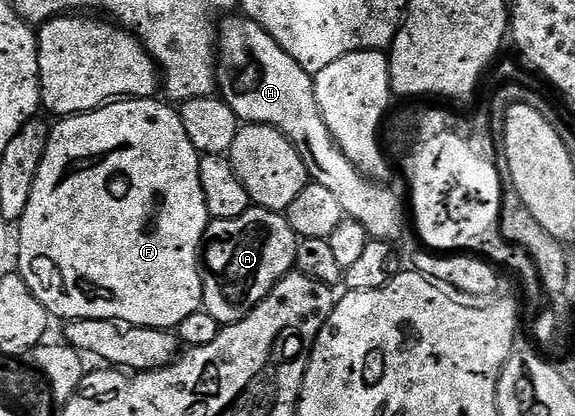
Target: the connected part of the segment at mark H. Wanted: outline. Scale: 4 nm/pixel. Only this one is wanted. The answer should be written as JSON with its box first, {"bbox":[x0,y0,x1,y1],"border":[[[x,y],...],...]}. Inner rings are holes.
{"bbox":[216,16,402,240],"border":[[[230,16],[220,26],[220,33],[216,38],[216,82],[220,87],[221,97],[236,112],[236,116],[243,123],[259,126],[272,126],[282,133],[300,152],[306,165],[307,175],[313,181],[328,188],[340,199],[343,215],[354,218],[370,233],[374,240],[398,240],[402,234],[402,202],[389,190],[389,185],[366,178],[344,156],[344,152],[336,144],[332,132],[328,132],[328,124],[324,124],[324,116],[320,116],[320,104],[316,104],[314,80],[308,71],[300,68],[272,36],[260,24],[256,24],[245,16]]]}

